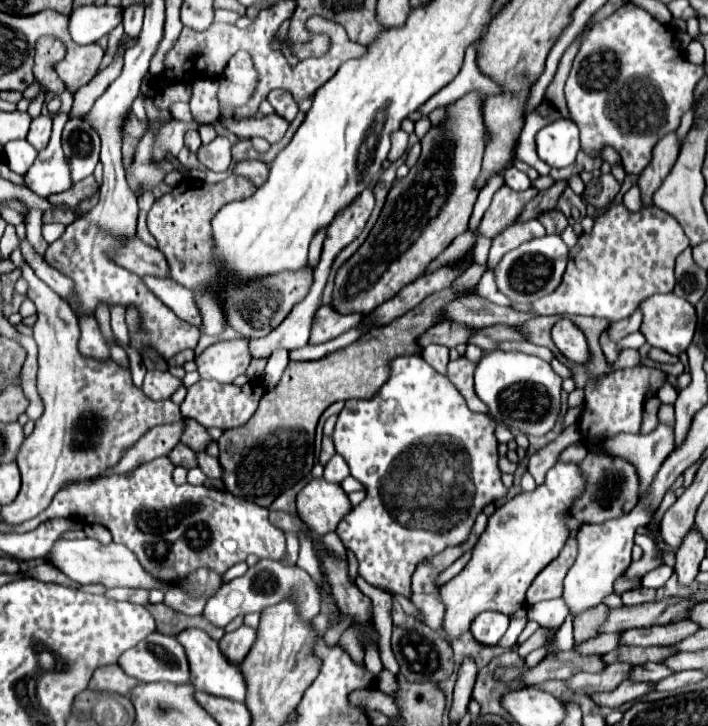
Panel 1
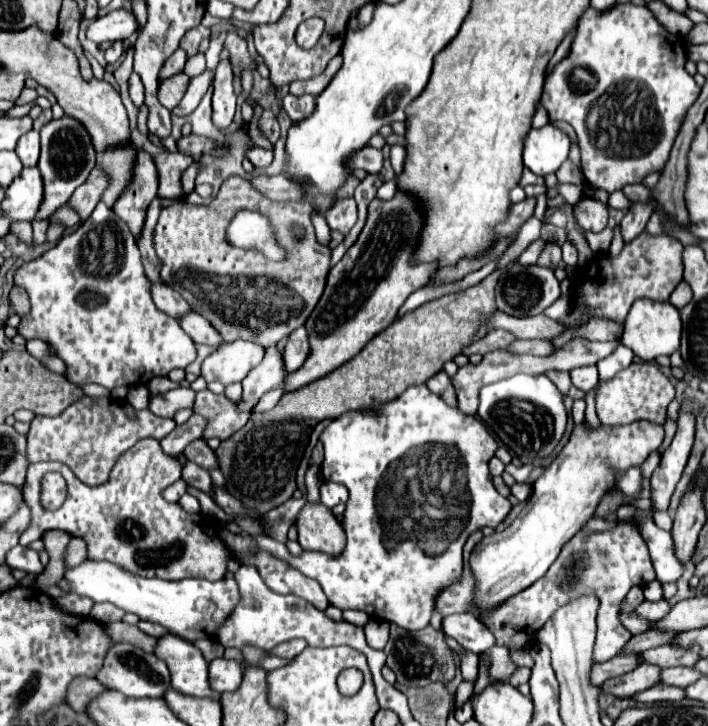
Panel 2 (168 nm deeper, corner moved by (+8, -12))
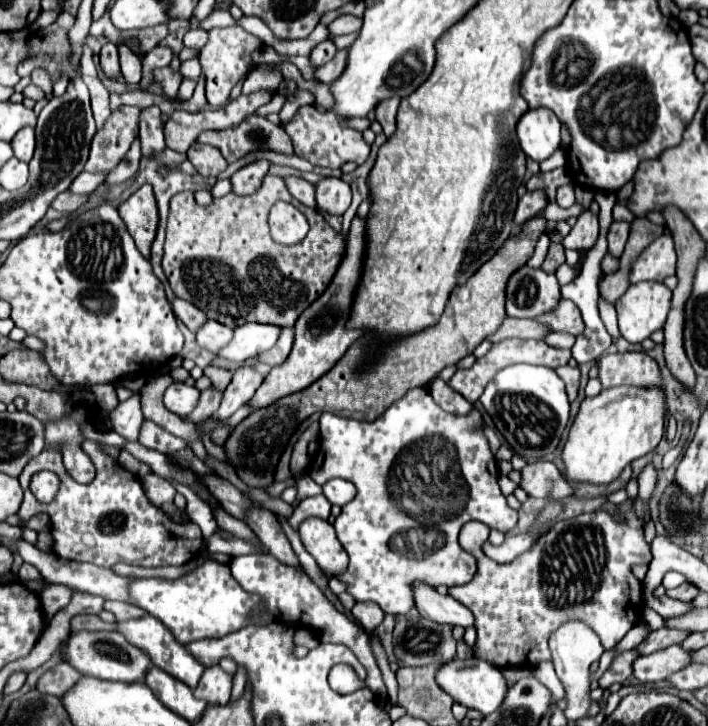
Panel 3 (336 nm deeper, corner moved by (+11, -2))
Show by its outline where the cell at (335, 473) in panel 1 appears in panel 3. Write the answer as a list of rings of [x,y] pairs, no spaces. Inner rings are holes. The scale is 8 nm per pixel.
[[[335,478],[335,480],[329,480],[323,486],[323,494],[331,504],[345,506],[347,502],[351,502],[355,498],[355,486],[351,482],[347,482],[347,480]]]

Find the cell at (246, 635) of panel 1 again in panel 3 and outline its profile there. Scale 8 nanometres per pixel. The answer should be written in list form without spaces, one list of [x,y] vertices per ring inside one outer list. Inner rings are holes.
[[[211,666],[203,672],[199,686],[195,688],[195,698],[205,700],[207,704],[227,704],[231,694],[231,676],[219,666]]]

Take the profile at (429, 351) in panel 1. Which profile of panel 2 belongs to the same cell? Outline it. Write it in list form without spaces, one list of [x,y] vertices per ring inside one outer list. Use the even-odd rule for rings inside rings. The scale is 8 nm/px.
[[[444,370],[436,372],[436,374],[426,382],[426,386],[428,386],[434,394],[438,394],[446,404],[456,406],[456,394],[454,394],[452,382],[450,382],[450,378],[448,378],[448,374],[446,374]]]

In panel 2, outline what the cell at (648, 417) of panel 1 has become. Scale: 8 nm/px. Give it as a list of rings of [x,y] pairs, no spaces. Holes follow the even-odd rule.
[[[642,420],[620,428],[600,426],[592,430],[586,424],[576,426],[560,454],[534,482],[532,496],[526,500],[520,516],[506,530],[484,536],[472,550],[470,570],[474,576],[474,598],[470,612],[480,618],[542,578],[558,558],[562,546],[592,518],[596,500],[600,500],[608,488],[616,486],[612,484],[612,468],[624,470],[632,464],[642,464],[662,440],[662,426]]]

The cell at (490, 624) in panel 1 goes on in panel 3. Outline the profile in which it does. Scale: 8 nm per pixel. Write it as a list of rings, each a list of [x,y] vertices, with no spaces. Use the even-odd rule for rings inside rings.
[[[413,582],[413,600],[423,618],[433,622],[449,622],[453,626],[459,624],[463,628],[473,626],[473,614],[465,606],[461,606],[449,594],[439,594],[425,582]]]

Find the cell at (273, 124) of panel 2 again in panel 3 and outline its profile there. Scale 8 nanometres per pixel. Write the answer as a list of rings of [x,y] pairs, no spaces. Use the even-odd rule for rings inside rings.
[[[249,116],[239,126],[227,130],[203,132],[197,140],[219,148],[227,162],[235,162],[253,150],[273,150],[287,156],[293,154],[293,144],[287,132],[261,116]]]

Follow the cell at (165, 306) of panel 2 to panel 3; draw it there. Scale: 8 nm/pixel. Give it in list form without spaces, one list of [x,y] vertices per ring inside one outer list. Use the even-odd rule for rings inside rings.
[[[175,298],[173,310],[175,310],[177,318],[179,318],[193,334],[195,334],[195,332],[205,324],[205,320],[207,320],[207,316],[205,316],[197,306],[193,306],[191,302],[185,302],[185,300],[181,300],[181,298]]]

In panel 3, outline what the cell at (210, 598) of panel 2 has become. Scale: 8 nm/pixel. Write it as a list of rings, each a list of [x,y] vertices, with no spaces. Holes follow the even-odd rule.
[[[205,560],[199,568],[177,580],[135,578],[131,584],[131,598],[139,608],[159,618],[181,644],[203,638],[221,638],[249,624],[265,626],[273,622],[269,612],[253,616],[253,610],[257,610],[261,598],[241,590],[239,582],[231,576],[229,566],[217,560]]]

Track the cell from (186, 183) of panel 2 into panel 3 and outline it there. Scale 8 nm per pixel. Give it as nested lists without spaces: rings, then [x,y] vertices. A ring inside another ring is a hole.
[[[193,142],[193,146],[187,152],[187,158],[193,162],[193,166],[199,170],[199,174],[203,178],[217,176],[229,166],[227,160],[223,158],[223,154],[219,150],[215,150],[215,146],[201,144],[201,142]]]

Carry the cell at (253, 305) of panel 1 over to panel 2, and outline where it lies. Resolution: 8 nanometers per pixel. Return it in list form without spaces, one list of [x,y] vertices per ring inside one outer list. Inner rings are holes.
[[[230,176],[210,204],[176,202],[162,208],[154,230],[154,250],[162,260],[160,278],[180,292],[194,312],[210,320],[224,342],[242,338],[260,346],[278,344],[304,326],[322,296],[330,270],[330,248],[316,242],[310,216],[310,202],[272,202],[260,196],[246,178]],[[240,208],[260,208],[272,216],[280,244],[292,252],[288,264],[272,264],[258,252],[244,252],[224,242],[228,220]],[[296,224],[304,228],[304,236],[292,232]]]

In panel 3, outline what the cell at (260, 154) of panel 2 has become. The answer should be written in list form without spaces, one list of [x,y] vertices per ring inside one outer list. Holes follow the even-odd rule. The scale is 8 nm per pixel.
[[[257,160],[257,162],[241,168],[239,172],[235,172],[231,176],[233,192],[239,194],[239,196],[253,194],[261,186],[261,180],[265,178],[267,170],[269,170],[269,162],[267,160]]]

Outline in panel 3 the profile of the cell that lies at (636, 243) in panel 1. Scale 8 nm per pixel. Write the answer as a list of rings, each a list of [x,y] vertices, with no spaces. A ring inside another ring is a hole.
[[[659,236],[655,242],[645,248],[645,252],[637,258],[631,270],[631,284],[643,282],[643,280],[655,280],[663,282],[667,276],[675,274],[675,248],[671,236]]]

